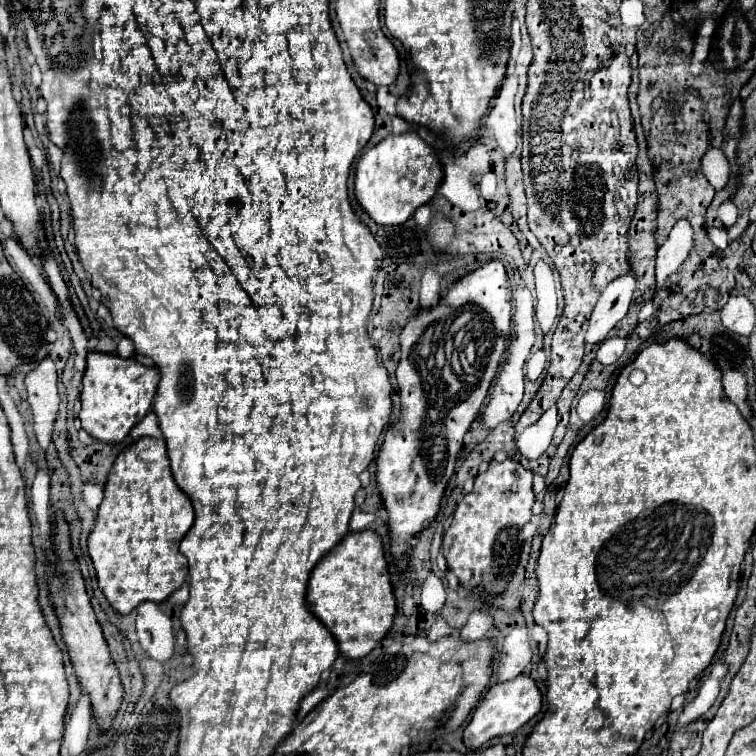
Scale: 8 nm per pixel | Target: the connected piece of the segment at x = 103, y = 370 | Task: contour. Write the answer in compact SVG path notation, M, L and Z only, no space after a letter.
M88 353L88 365L84 373L82 389L82 411L80 421L82 429L98 441L120 443L130 429L144 419L148 413L160 373L156 367L144 367L136 359L122 359L118 355L106 353Z

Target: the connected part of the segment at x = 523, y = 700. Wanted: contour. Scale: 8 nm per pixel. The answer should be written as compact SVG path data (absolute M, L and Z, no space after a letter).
M520 675L520 677L510 679L506 683L492 685L482 695L482 701L474 709L472 719L466 725L466 729L464 729L464 735L462 735L464 745L468 749L474 749L476 751L476 749L484 747L488 741L496 739L496 737L502 737L502 735L508 735L508 733L518 731L524 723L528 723L540 711L540 705L542 705L540 691L538 691L536 683L530 677L526 677L526 675Z

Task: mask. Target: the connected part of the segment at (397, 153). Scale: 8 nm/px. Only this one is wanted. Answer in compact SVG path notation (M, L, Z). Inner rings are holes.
M402 133L398 137L388 135L384 141L368 149L356 165L354 195L358 205L378 225L402 225L414 211L426 205L442 179L440 163L430 145L426 145L418 133Z

